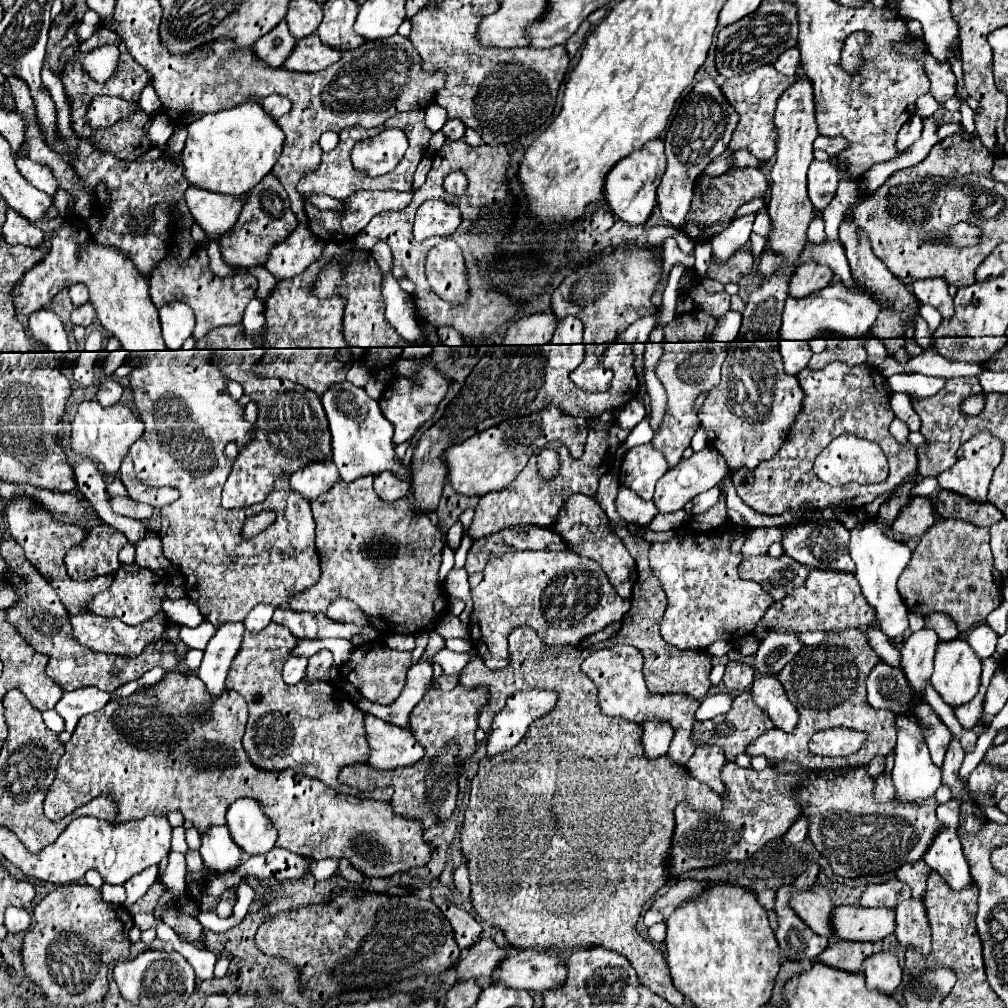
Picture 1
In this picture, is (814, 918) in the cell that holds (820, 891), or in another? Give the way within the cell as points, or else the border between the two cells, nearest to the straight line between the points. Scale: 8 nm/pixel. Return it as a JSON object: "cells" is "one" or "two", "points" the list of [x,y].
{"cells":"one","points":[[815,905]]}

